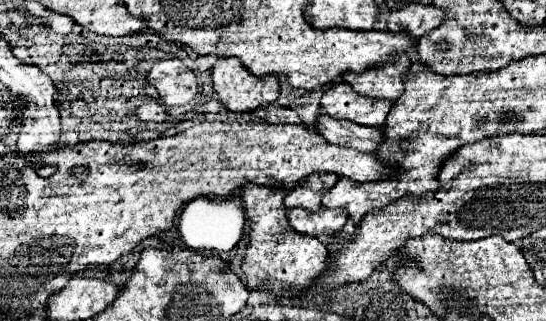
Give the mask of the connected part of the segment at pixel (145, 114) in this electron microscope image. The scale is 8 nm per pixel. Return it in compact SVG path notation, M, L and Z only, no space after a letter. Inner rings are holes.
M151 99L151 101L147 101L145 105L141 105L137 109L137 117L141 121L157 121L157 123L163 123L163 121L167 121L167 109L161 107L159 101Z

